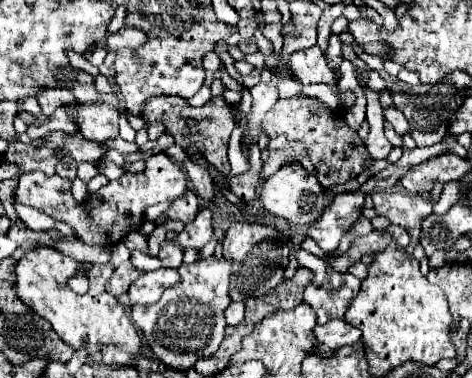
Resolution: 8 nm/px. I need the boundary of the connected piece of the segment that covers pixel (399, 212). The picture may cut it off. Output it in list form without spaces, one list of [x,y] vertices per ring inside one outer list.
[[[376,190],[372,192],[372,202],[378,216],[384,216],[386,220],[390,220],[390,224],[402,226],[411,236],[411,245],[419,244],[420,222],[432,213],[432,204],[428,200],[424,200],[422,196]]]

